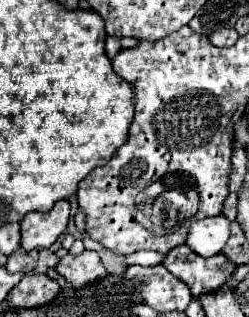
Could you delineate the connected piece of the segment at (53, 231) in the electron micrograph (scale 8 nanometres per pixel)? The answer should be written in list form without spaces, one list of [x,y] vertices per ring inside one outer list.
[[[61,199],[49,213],[31,211],[21,221],[21,247],[25,251],[31,249],[47,249],[57,237],[67,229],[69,221],[69,201]]]

